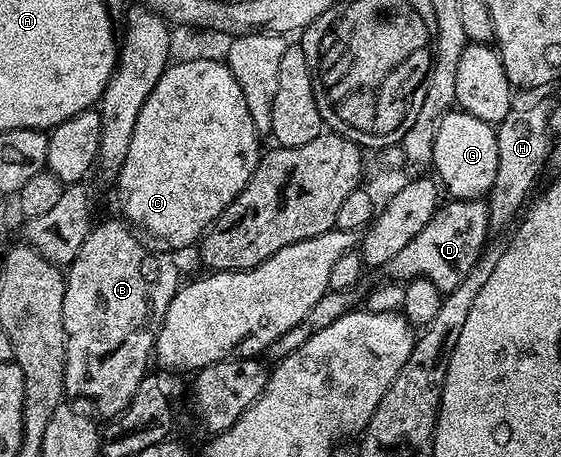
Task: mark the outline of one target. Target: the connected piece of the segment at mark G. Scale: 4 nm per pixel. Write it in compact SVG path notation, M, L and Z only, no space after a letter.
M462 110L446 112L435 127L431 164L435 168L434 175L438 183L445 189L448 197L456 200L486 197L493 186L493 178L497 178L495 128L489 122L481 122L481 118L473 118L473 114Z

